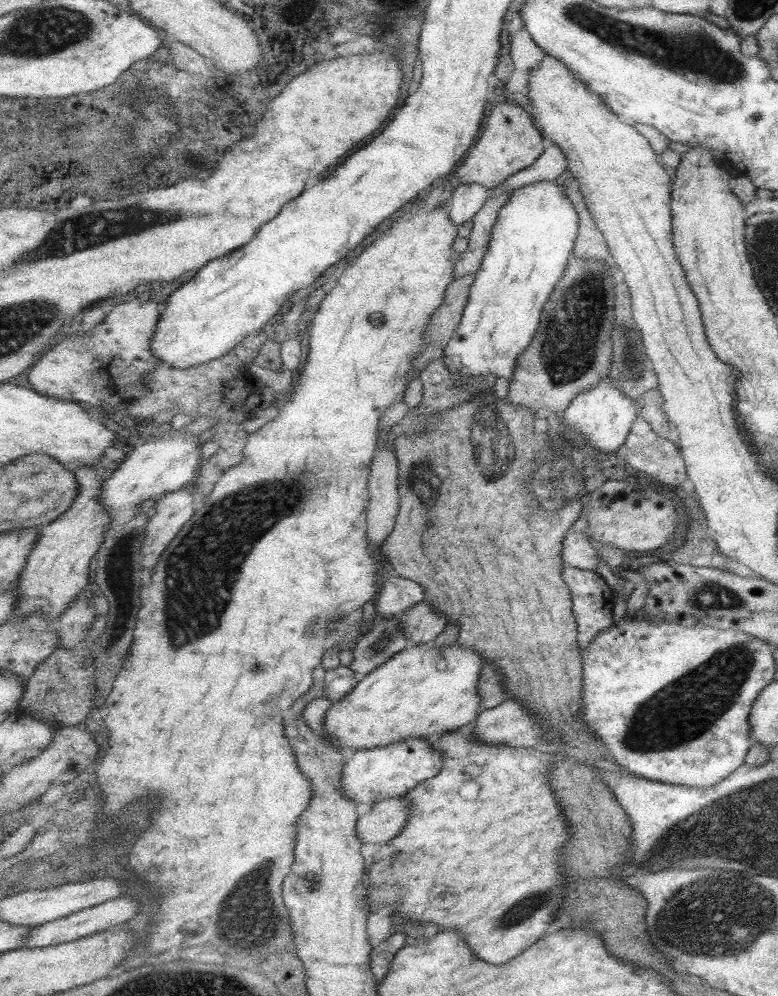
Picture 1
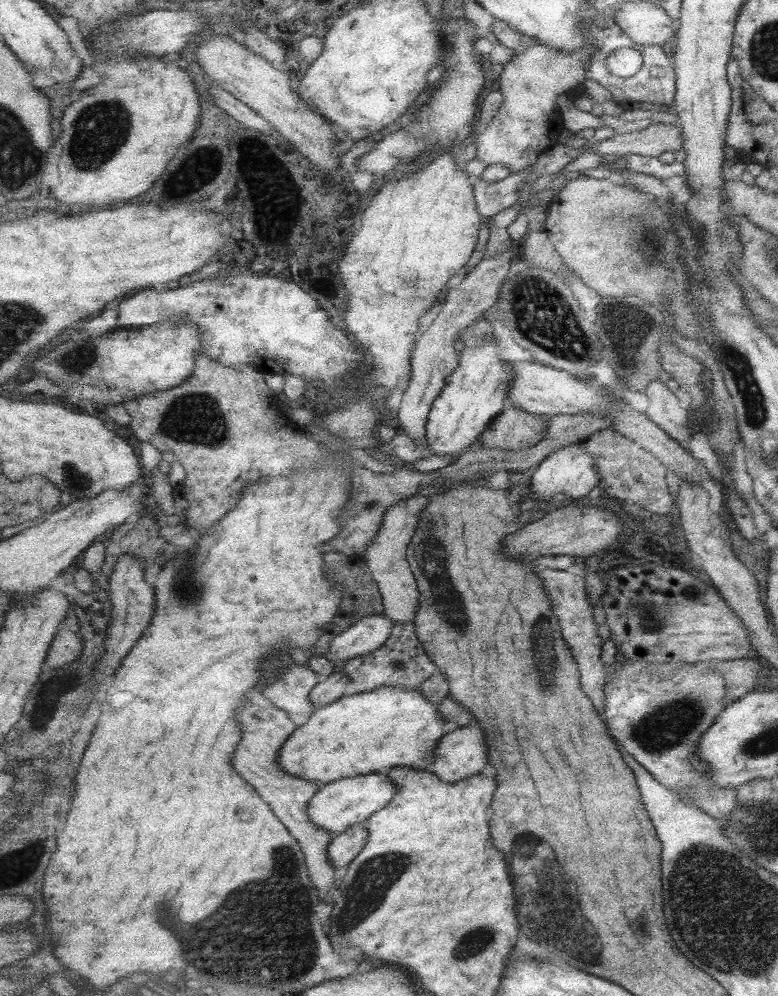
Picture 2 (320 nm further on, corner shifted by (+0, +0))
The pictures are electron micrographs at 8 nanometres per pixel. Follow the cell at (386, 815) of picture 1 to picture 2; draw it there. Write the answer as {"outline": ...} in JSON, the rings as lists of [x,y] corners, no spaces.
{"outline":[[[366,823],[355,824],[335,837],[331,842],[329,854],[335,868],[340,869],[345,866],[349,868],[367,842],[369,842],[369,834]]]}

